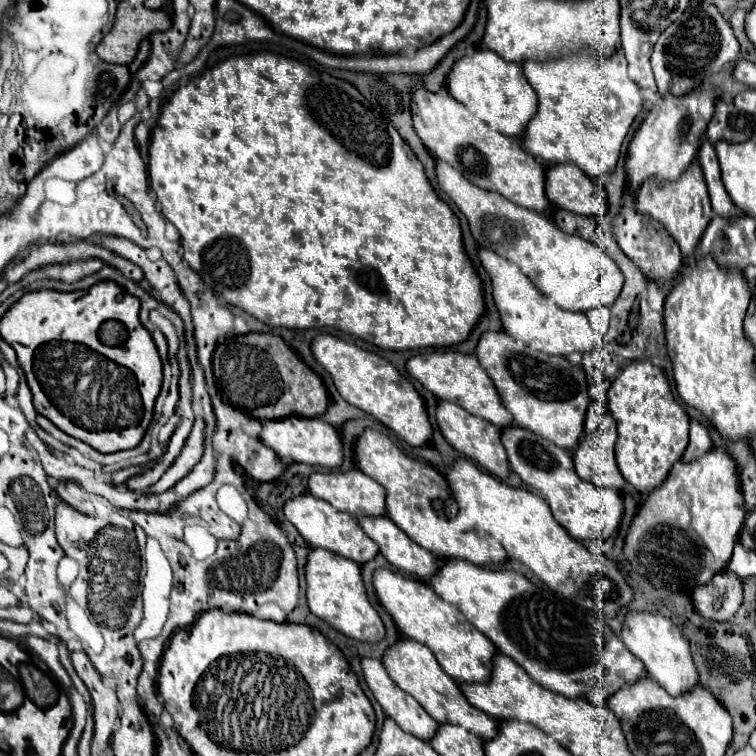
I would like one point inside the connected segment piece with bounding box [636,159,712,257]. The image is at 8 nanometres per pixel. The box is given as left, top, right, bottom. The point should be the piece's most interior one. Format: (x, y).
(683, 207)

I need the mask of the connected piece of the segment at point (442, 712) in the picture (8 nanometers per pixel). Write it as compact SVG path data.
M400 639L400 643L392 649L388 649L388 653L384 655L384 665L386 665L392 681L400 689L410 693L424 707L424 711L428 711L432 715L432 719L436 719L438 723L460 725L484 741L488 741L496 735L498 721L468 703L468 699L460 691L458 683L438 665L434 653L426 645L416 643L414 639Z

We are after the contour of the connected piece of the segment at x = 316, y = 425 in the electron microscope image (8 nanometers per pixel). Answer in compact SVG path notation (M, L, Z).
M286 417L286 419L276 419L276 421L264 421L264 431L260 435L262 443L268 445L270 449L276 451L280 459L288 457L296 463L308 463L316 467L340 467L342 465L342 439L340 431L322 419L304 419L304 417Z

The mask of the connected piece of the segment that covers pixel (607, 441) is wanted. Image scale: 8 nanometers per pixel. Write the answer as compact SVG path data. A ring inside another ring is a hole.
M610 413L602 415L602 421L592 435L584 435L574 451L576 473L598 487L622 489L626 485L614 459L616 445L616 421Z

